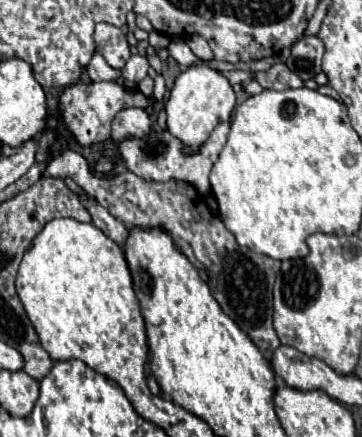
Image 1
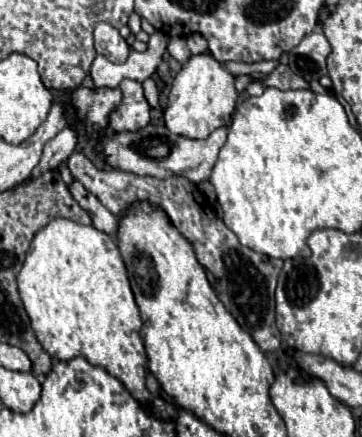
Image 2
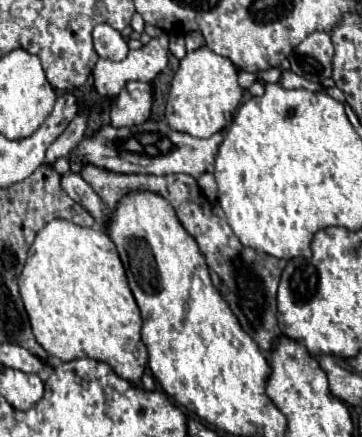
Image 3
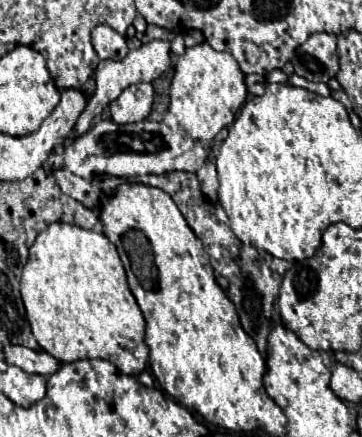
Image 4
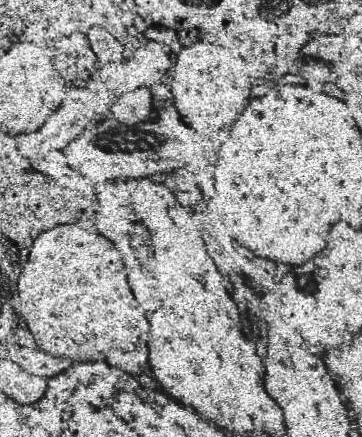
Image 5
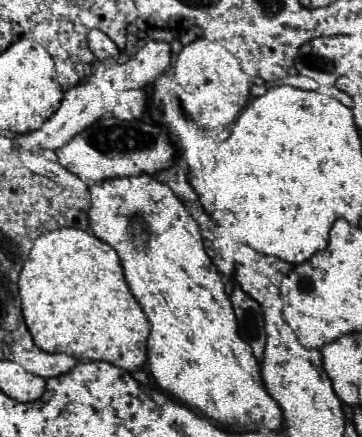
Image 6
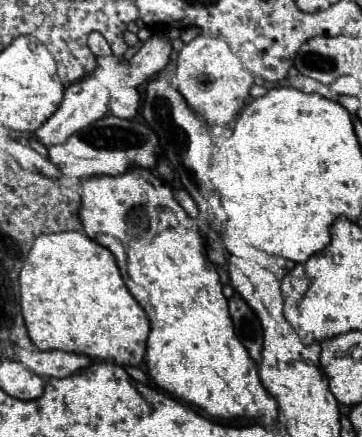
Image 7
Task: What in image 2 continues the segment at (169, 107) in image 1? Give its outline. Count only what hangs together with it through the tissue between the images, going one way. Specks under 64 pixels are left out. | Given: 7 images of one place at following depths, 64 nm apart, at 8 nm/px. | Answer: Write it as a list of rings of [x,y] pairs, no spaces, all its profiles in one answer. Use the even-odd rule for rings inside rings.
[[[192,56],[172,82],[168,106],[164,110],[164,122],[168,130],[178,136],[204,140],[216,128],[230,124],[236,100],[238,92],[234,88],[234,76],[228,70],[224,70],[224,66],[214,56]]]

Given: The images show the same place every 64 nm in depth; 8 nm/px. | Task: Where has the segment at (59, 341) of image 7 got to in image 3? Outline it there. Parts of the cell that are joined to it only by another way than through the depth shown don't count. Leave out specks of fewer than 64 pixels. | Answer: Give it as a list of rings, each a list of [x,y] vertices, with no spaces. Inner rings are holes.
[[[60,218],[52,220],[36,234],[28,250],[26,266],[18,276],[18,286],[32,332],[50,358],[58,358],[62,362],[70,362],[74,358],[92,358],[96,362],[108,364],[120,378],[128,380],[132,386],[142,386],[142,374],[148,362],[146,346],[140,340],[142,318],[130,292],[116,246],[104,230],[84,228]]]

